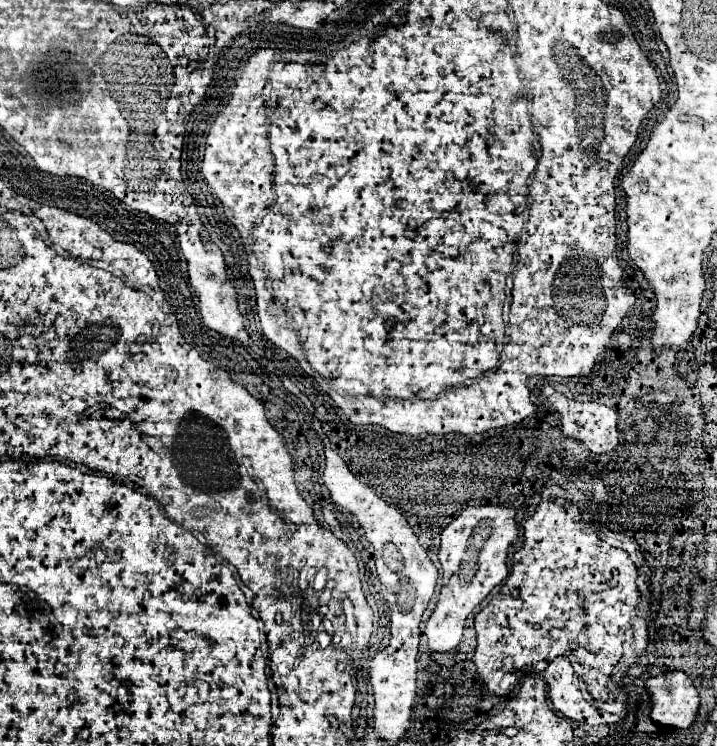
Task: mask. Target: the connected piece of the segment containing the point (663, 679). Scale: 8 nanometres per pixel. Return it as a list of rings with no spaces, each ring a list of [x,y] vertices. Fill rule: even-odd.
[[[664,672],[646,682],[652,696],[652,720],[662,726],[690,728],[696,722],[700,696],[684,672]]]

